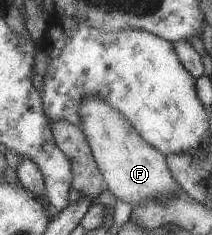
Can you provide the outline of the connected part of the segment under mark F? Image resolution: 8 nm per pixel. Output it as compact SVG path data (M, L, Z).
M87 95L77 109L78 129L91 149L109 200L120 200L135 207L143 201L167 199L173 193L181 191L179 183L173 181L171 171L166 167L165 157L155 147L145 143L119 111L107 107L107 103L97 95Z

